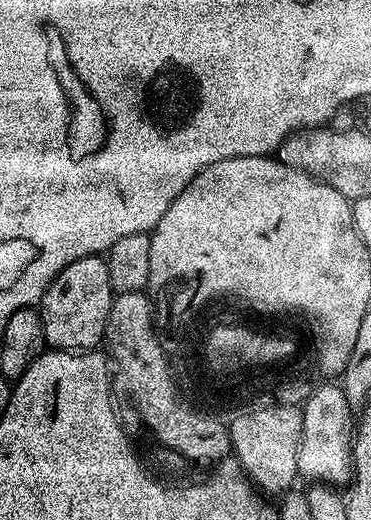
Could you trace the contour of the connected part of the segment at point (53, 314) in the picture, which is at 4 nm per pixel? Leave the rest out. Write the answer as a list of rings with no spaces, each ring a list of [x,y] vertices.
[[[101,255],[85,256],[60,270],[40,301],[47,345],[63,352],[97,349],[103,343],[105,326],[115,297],[116,293],[109,280],[109,266]]]

